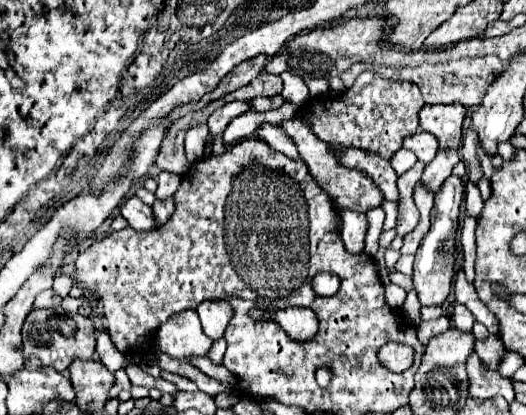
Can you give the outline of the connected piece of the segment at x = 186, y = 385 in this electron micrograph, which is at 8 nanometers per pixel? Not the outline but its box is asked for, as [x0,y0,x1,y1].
[162,371,196,391]

